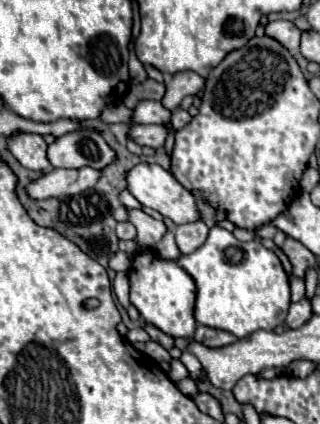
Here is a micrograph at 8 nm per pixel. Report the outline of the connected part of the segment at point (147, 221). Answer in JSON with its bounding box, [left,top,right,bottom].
[128,209,166,245]

